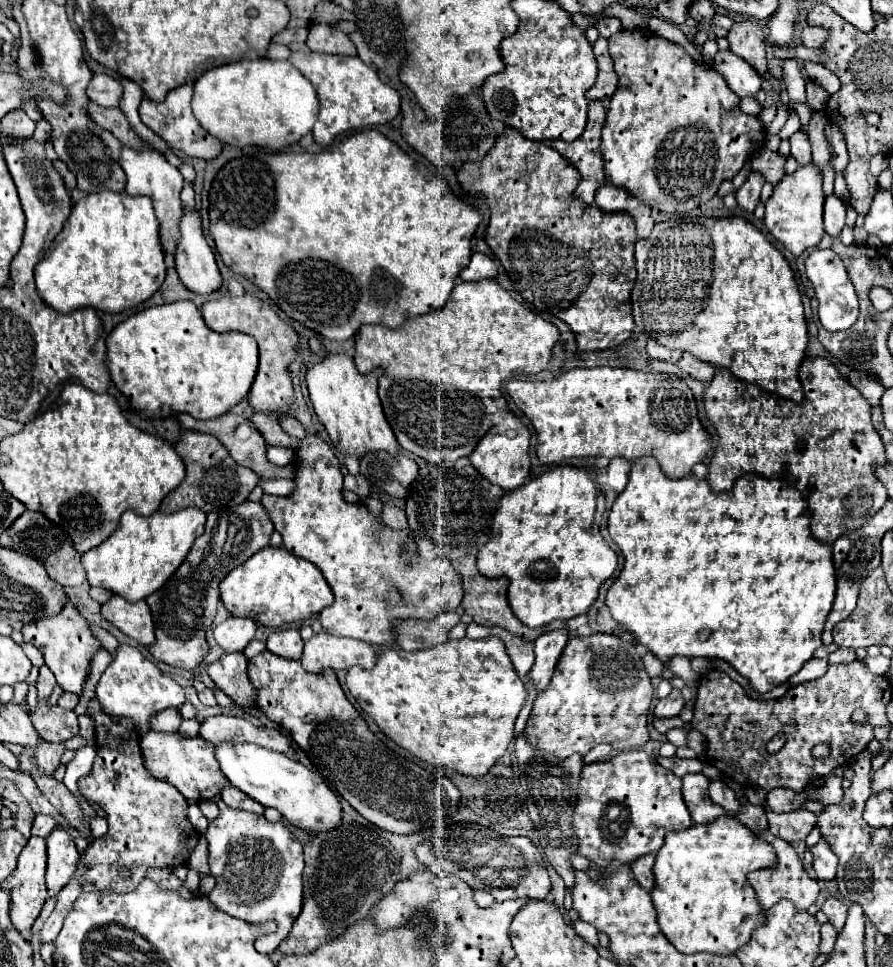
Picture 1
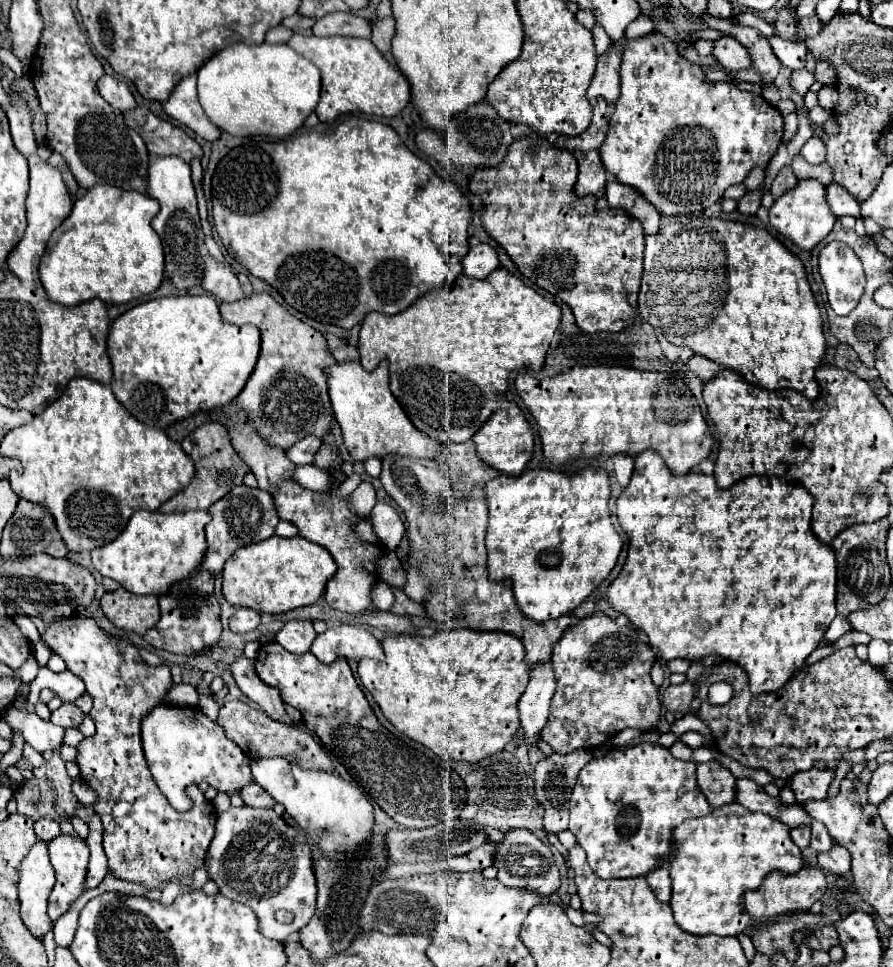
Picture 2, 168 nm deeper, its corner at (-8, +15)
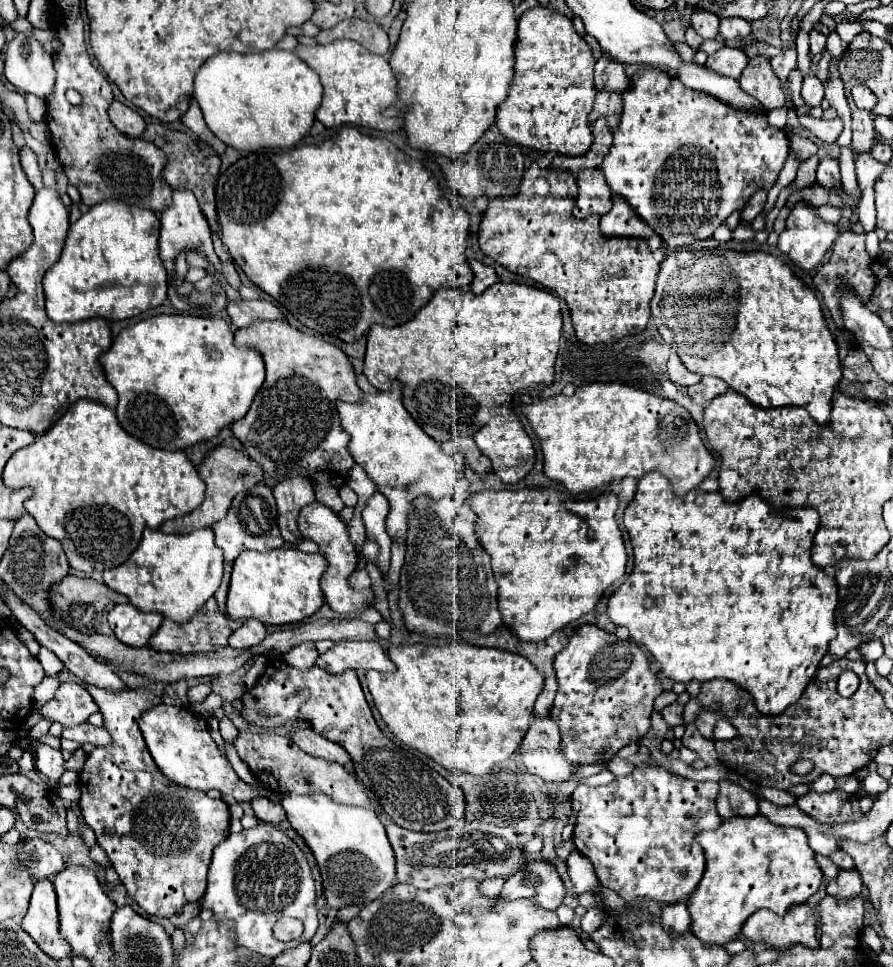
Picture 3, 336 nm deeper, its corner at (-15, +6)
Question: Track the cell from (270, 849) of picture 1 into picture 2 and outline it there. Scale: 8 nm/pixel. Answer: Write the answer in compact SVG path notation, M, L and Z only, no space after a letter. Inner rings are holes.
M231 806L227 812L219 812L215 836L207 850L207 870L223 896L253 908L259 930L267 938L285 942L287 936L301 930L315 912L317 888L309 842L271 808ZM279 908L293 912L295 918L291 924L277 924L273 920Z

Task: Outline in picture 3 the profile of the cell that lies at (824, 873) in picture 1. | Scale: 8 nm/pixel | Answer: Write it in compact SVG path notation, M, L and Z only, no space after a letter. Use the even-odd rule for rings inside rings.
M840 871L840 875L828 883L826 893L836 897L836 899L852 899L858 897L862 893L862 879L858 873L854 871Z

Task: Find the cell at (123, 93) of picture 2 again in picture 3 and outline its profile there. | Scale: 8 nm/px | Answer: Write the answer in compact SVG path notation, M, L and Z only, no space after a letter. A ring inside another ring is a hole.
M114 101L114 103L110 105L108 113L110 113L112 125L114 125L120 133L124 133L124 135L128 135L128 137L140 137L140 135L144 133L144 127L146 127L144 119L142 119L136 111L132 111L130 107L126 107L124 103Z

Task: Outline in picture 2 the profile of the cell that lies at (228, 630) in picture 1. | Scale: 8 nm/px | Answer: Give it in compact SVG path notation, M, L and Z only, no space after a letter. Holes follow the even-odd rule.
M235 608L235 614L229 618L229 628L231 628L231 632L237 632L237 634L251 632L257 626L259 626L259 612L257 610Z

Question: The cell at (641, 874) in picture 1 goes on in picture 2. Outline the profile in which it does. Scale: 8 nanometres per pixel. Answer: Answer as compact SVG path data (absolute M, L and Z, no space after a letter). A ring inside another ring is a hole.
M661 864L661 868L657 868L657 872L649 872L647 882L651 886L651 890L655 892L655 896L661 902L669 902L671 896L671 878L669 878L669 866Z

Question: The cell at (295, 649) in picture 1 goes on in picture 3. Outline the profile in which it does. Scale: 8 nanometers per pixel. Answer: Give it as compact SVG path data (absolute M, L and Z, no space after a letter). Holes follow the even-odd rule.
M304 641L304 643L300 643L300 645L292 647L292 649L290 649L282 659L284 659L288 665L292 665L292 667L296 667L296 669L302 669L302 671L306 671L306 669L314 667L316 657L318 657L318 651L316 651L314 643Z

